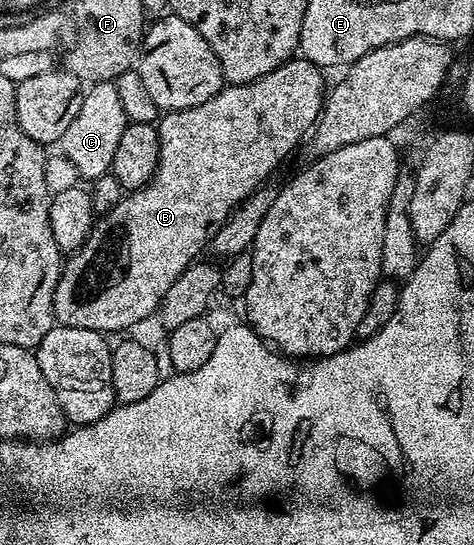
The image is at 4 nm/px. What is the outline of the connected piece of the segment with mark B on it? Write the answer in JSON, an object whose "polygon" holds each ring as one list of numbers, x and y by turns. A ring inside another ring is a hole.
{"polygon":[[292,57,284,65,280,65,272,73,268,73,263,79,257,79,251,83,236,83,223,86,222,90,212,96,204,105,184,109,183,111,167,111,157,120,158,128,158,167,154,170,154,177,140,191,131,191,123,197,111,211,105,212,90,228,82,246,73,252,65,260,62,273,58,276,58,284,54,290,54,317,63,327,79,327,80,329,92,329,103,333,110,331,122,331,125,327,134,327,141,319,146,319,157,312,162,303,164,293,172,289,172,281,184,273,184,269,199,258,198,255,207,250,211,236,229,218,230,214,239,203,249,198,254,191,267,182,266,179,290,154,294,146,301,144,307,138,308,132,318,122,318,116,322,114,324,96,328,91,328,83,322,80,323,68,309,63,301,57]]}

